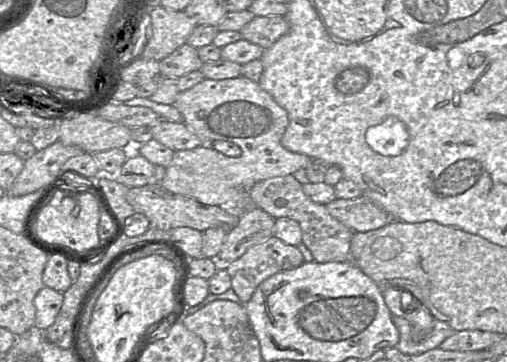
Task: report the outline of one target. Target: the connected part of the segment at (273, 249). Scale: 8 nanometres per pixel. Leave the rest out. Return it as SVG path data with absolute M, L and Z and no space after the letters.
M271 236L264 242L251 246L248 250L237 260L229 263L229 264L221 264L226 265L226 270L228 271L231 277L231 288L235 291L235 293L240 298L243 304L246 304L252 297L256 288L261 284L264 280L271 277L272 275L289 270L292 268L296 268L300 266L304 262L304 258L300 250L297 246L289 245L277 238L276 236Z

